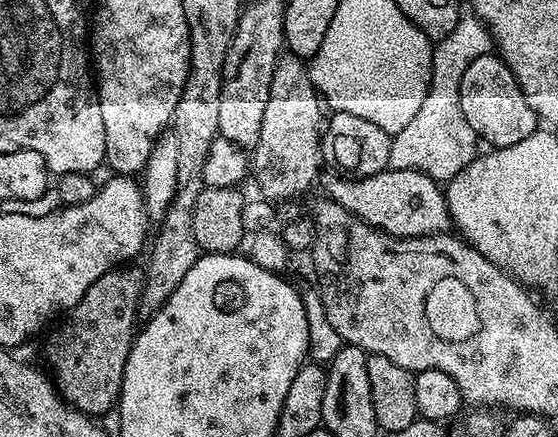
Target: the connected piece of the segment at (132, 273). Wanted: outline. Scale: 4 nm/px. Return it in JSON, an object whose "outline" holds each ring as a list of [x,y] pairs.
{"outline":[[[120,265],[97,277],[85,289],[85,297],[62,316],[63,324],[47,339],[49,374],[59,394],[84,415],[100,417],[119,402],[125,365],[137,334],[135,315],[145,274],[142,266],[131,266],[135,265]]]}

